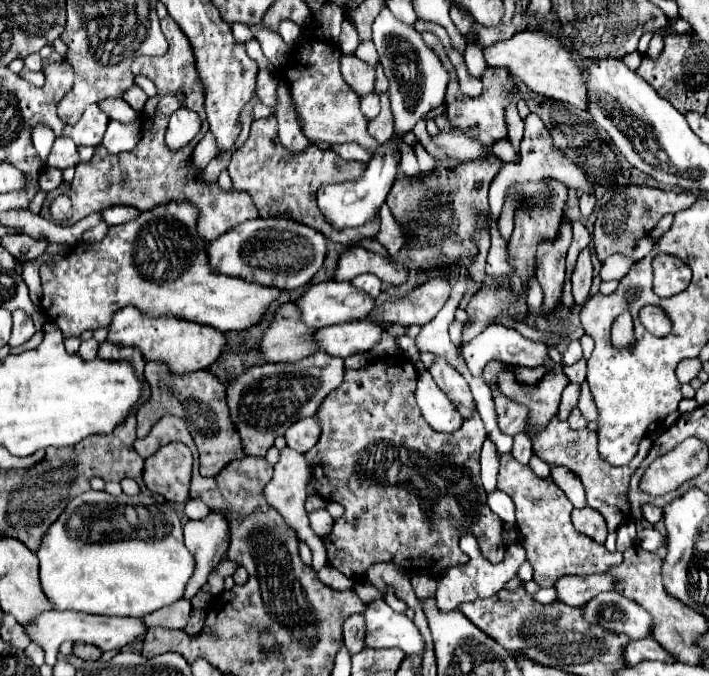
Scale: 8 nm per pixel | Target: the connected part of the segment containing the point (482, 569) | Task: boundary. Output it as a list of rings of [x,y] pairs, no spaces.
[[[463,532],[459,544],[461,544],[461,550],[469,554],[469,562],[463,564],[463,566],[453,566],[443,576],[437,576],[437,592],[435,592],[435,598],[437,598],[437,606],[441,610],[455,610],[463,602],[473,602],[473,600],[489,598],[489,596],[497,594],[505,586],[505,582],[511,580],[517,574],[521,562],[525,560],[523,546],[507,546],[507,554],[505,554],[505,560],[503,562],[499,562],[499,564],[487,562],[481,556],[479,544],[475,542],[475,536],[471,536],[471,532]]]

